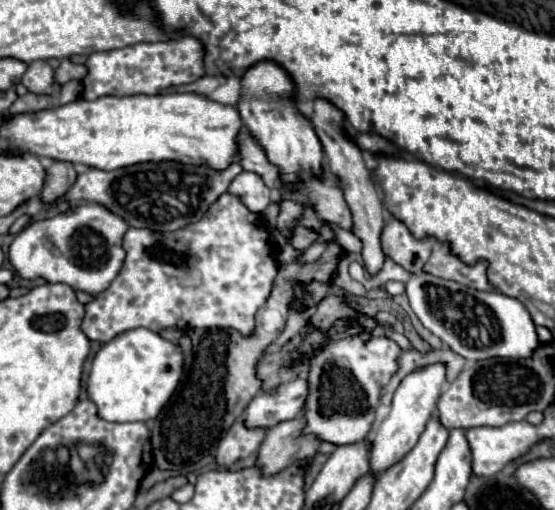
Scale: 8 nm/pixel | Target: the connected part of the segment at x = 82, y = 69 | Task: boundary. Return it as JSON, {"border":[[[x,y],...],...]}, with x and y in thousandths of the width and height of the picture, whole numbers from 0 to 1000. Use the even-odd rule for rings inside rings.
{"border":[[[123,114],[108,122],[108,133],[105,133],[105,137],[115,137],[115,145],[112,145],[112,141],[101,145],[101,149],[115,149],[115,161],[133,157],[133,153],[141,153],[141,149],[144,149],[144,157],[151,157],[151,149],[159,145],[159,133],[155,133],[151,125],[130,125]]]}

